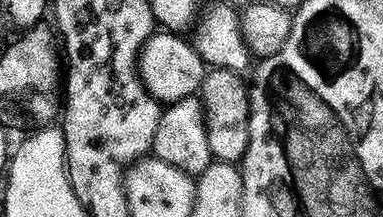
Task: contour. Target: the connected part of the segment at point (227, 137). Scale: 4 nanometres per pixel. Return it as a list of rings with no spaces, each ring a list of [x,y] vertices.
[[[206,65],[198,75],[195,97],[201,111],[204,112],[205,123],[207,124],[207,138],[211,144],[214,155],[219,158],[240,159],[245,150],[249,138],[249,79],[244,73],[237,71],[236,65],[215,66]]]

